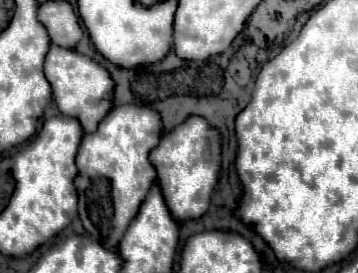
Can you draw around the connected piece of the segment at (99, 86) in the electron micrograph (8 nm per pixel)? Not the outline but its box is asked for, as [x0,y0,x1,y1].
[45,46,113,132]

